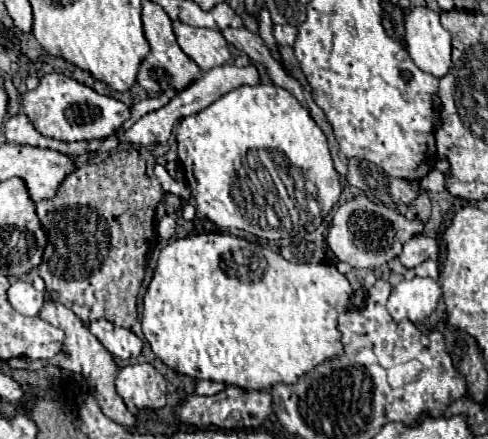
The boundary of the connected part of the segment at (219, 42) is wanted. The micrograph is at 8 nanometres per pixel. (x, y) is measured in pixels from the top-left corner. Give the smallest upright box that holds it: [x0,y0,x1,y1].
[173,20,231,70]

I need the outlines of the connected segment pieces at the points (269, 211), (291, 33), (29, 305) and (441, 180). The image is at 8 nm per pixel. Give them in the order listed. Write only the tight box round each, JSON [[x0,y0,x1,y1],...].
[[177,84,341,240],[273,24,297,46],[7,278,43,316],[421,168,445,192]]

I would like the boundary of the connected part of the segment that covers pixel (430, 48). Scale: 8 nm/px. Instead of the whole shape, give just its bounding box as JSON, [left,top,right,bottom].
[405,6,451,78]

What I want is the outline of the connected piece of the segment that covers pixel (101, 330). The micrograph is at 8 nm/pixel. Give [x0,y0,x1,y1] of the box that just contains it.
[87,320,143,360]

